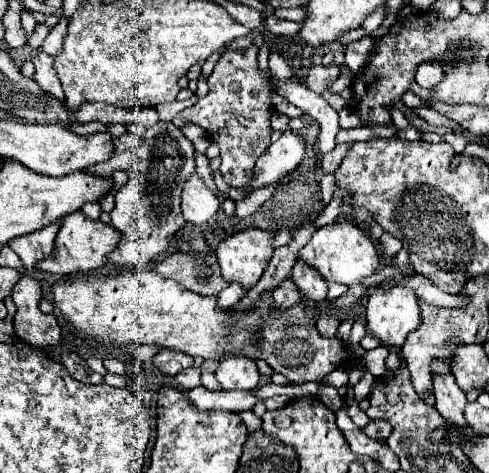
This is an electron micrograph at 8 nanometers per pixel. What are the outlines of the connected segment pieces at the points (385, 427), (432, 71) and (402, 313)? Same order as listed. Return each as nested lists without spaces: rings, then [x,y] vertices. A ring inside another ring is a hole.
[[[373,419],[367,423],[367,427],[361,429],[367,437],[373,437],[373,439],[387,439],[389,433],[391,433],[391,427],[389,427],[389,421],[381,421],[381,419]]]
[[[427,61],[427,63],[421,63],[419,69],[417,69],[417,83],[425,89],[437,85],[443,77],[443,71],[441,67],[437,65],[437,61]]]
[[[373,289],[367,303],[367,331],[383,345],[401,349],[407,335],[421,325],[421,309],[417,297],[403,289]]]

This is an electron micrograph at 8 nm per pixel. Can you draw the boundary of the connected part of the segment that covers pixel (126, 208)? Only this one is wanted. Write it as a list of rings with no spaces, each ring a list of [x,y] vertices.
[[[157,121],[139,139],[137,159],[127,169],[127,185],[115,193],[111,225],[123,233],[117,251],[109,255],[109,263],[117,267],[147,267],[167,251],[171,237],[185,225],[181,215],[181,191],[189,175],[195,173],[195,147],[173,125]]]

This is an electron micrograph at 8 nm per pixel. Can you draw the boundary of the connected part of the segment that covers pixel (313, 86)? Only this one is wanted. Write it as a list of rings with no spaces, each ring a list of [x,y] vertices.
[[[335,63],[331,65],[315,65],[309,69],[309,75],[305,77],[305,85],[307,89],[315,91],[315,93],[325,93],[333,81],[339,77],[339,67]]]

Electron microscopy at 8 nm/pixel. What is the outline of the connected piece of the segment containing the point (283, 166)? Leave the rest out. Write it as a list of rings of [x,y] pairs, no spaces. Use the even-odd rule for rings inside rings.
[[[285,131],[275,143],[271,143],[265,153],[257,159],[255,163],[255,171],[253,171],[253,179],[249,181],[249,185],[245,189],[235,189],[235,187],[229,187],[227,195],[239,203],[243,201],[245,197],[249,197],[253,191],[261,189],[261,187],[267,187],[279,179],[283,179],[289,171],[293,171],[301,159],[305,155],[305,141],[291,133],[291,131]]]

